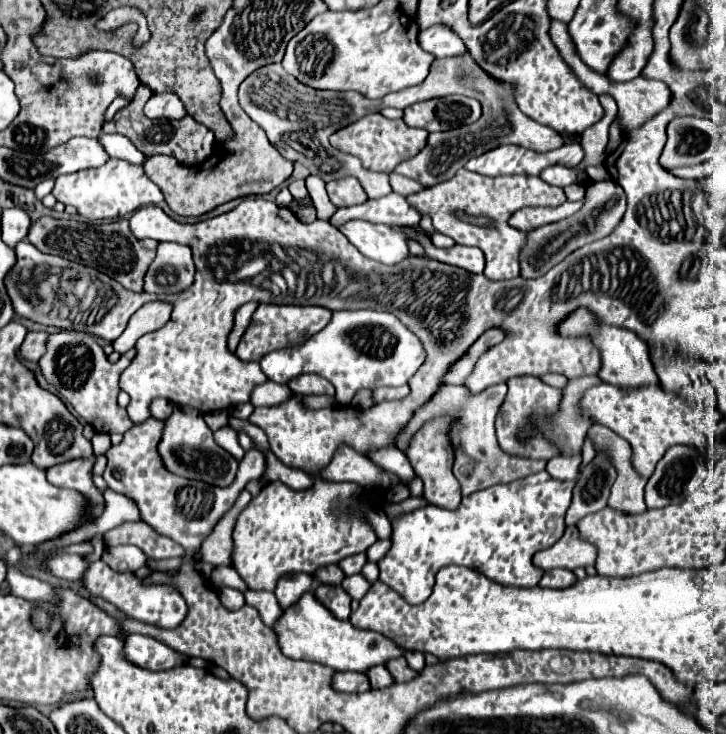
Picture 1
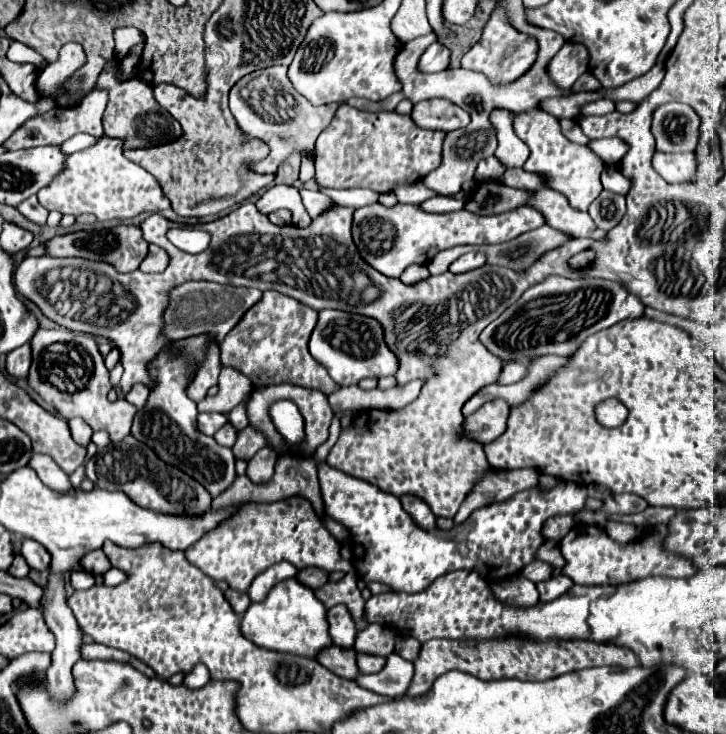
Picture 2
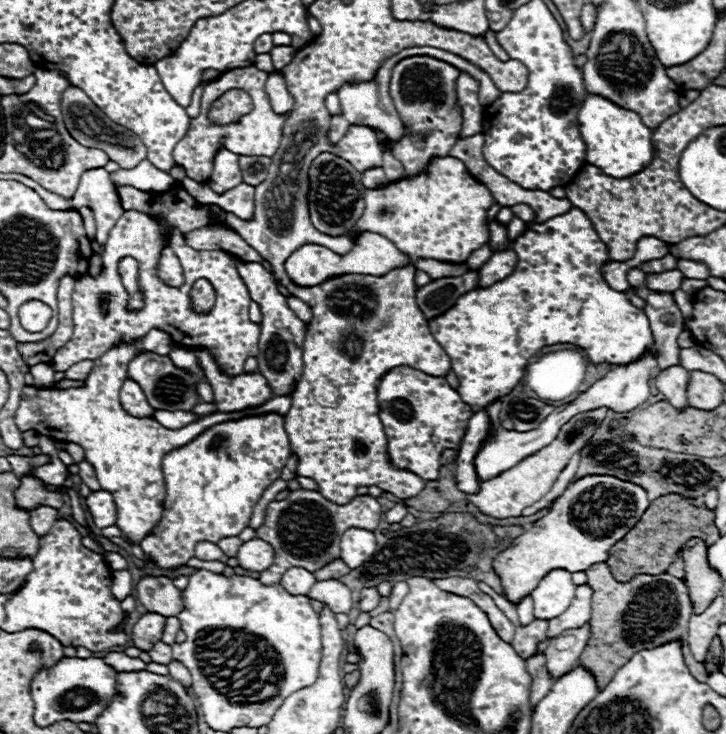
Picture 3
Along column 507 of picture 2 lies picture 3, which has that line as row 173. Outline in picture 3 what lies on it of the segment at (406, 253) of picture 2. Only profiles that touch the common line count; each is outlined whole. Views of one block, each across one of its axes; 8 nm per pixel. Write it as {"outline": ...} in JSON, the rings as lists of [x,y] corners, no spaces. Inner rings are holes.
{"outline":[[[220,150],[214,158],[214,170],[212,176],[208,178],[208,186],[216,194],[224,194],[226,190],[238,186],[240,182],[242,182],[242,172],[238,168],[238,156],[228,150]]]}

